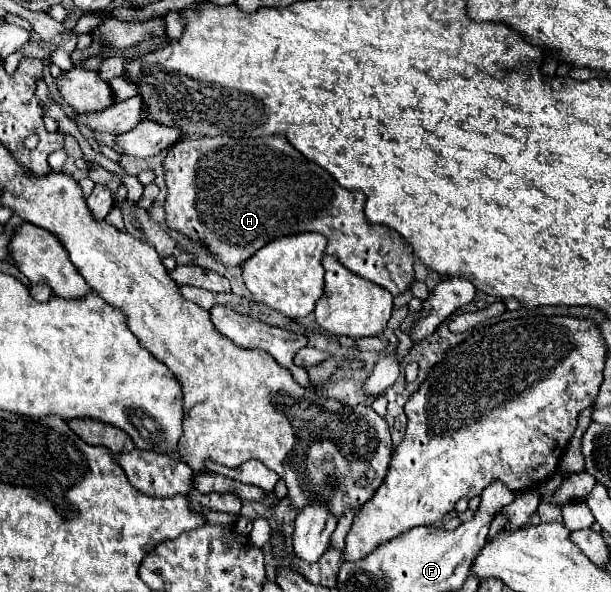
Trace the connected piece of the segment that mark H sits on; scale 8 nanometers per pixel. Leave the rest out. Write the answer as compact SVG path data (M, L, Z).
M216 136L178 140L164 158L164 180L168 188L164 202L168 228L206 248L214 260L224 266L240 266L256 250L276 238L298 232L318 232L328 240L326 254L336 256L350 272L386 288L394 296L404 292L414 280L412 250L404 246L402 238L394 230L366 222L364 194L338 186L326 170L308 162L284 136L240 140Z

